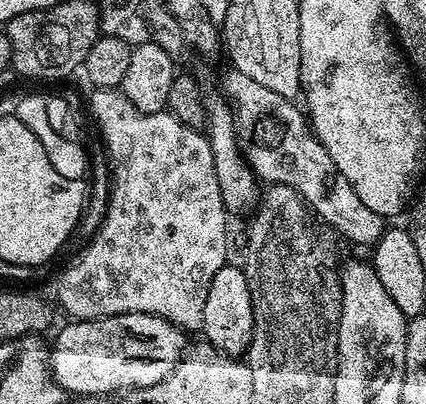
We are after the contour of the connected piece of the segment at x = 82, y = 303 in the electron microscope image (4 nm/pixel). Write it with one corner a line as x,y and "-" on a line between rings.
92,88
91,92
91,113
89,109
89,117
99,124
99,129
103,132
103,145
107,148
107,157
111,160
111,198
107,201
107,214
103,217
103,222
99,225
99,230
95,233
95,238
72,259
67,265
67,270
59,277
59,305
68,313
68,318
76,321
96,321
102,317
112,317
113,315
121,315
122,313
152,313
158,317
164,317
166,321
172,321
184,331
202,330
203,320
205,319
205,298
209,296
209,283
213,283
213,275
217,275
217,271
221,271
223,265
228,264
229,257
227,257
227,217
229,218
229,211
225,207
225,203
221,199
221,187
217,183
217,173
213,167
213,151
211,144
207,142
206,136
200,130
189,127
185,123
181,123
171,113
166,111
162,113
143,113
137,107
133,107
133,103
129,103
129,99
118,88
114,89
97,89

